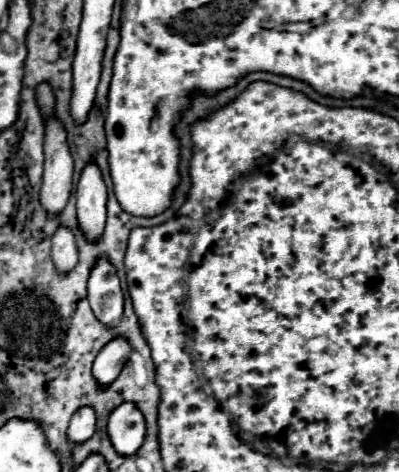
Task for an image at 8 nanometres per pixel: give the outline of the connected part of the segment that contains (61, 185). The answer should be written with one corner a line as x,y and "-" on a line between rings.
42,82
36,90
38,90
38,106
42,110
42,116
46,118
46,144
44,144
46,162
44,162
44,176
42,176
42,188
40,188
40,204
48,212
48,216
54,218
64,210
64,206
70,198
74,162
72,162
72,156
70,156
70,150
66,144
66,130
62,130
60,120
56,120
52,114
54,112
54,92
50,90
50,84

